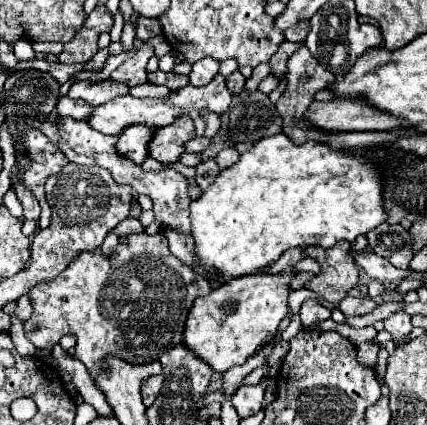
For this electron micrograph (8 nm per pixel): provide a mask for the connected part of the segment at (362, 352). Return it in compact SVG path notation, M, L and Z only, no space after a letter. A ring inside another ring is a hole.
M372 341L365 342L357 347L357 361L361 361L361 365L373 367L373 363L377 359L377 351L379 350L379 344L372 343Z

